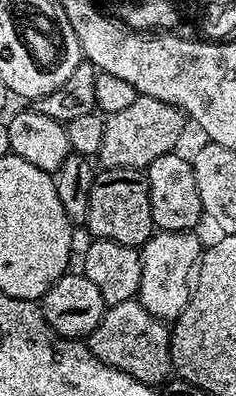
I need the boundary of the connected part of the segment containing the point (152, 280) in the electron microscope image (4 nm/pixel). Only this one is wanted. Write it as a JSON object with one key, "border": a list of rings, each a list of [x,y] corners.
{"border":[[[157,231],[140,246],[141,274],[139,275],[139,291],[136,300],[151,315],[161,321],[172,323],[185,310],[191,292],[191,274],[201,260],[203,244],[196,232],[190,231]]]}

